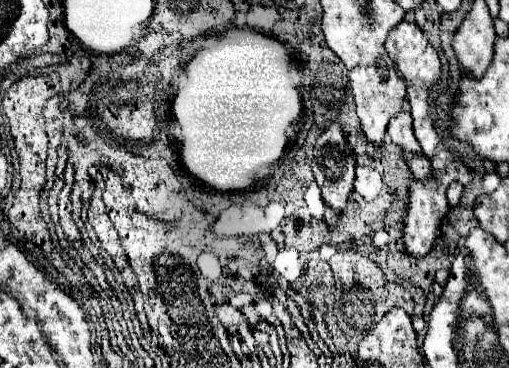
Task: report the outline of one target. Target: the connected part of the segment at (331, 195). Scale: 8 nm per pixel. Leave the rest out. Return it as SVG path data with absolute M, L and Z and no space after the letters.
M330 123L330 127L318 137L316 147L314 147L314 159L312 159L312 173L322 189L322 199L328 207L332 207L336 213L344 211L348 205L350 191L354 187L354 159L352 159L352 149L346 143L346 137L342 133L340 123Z

